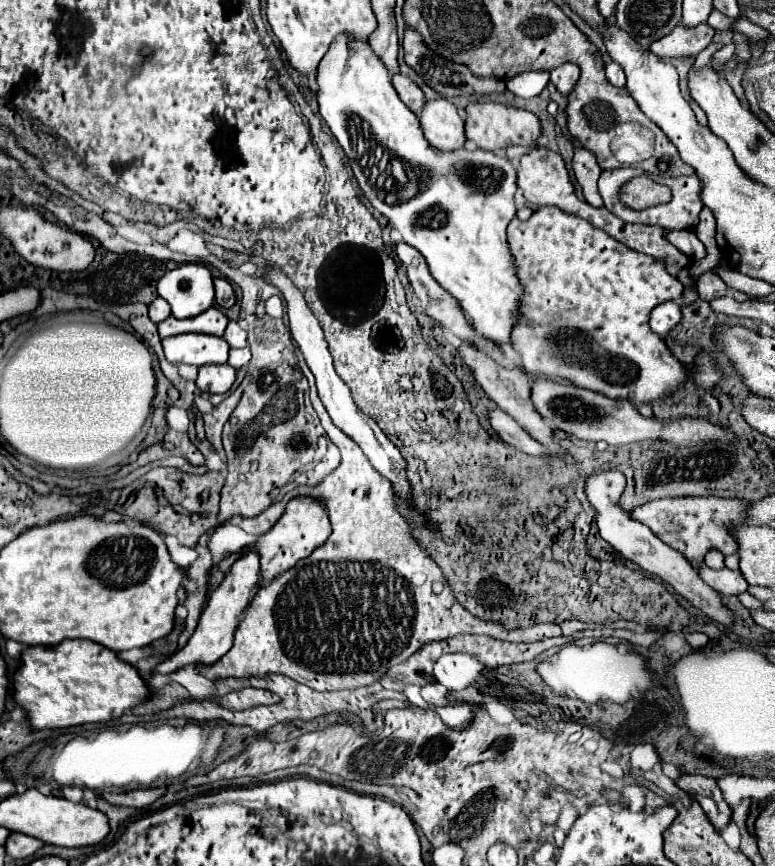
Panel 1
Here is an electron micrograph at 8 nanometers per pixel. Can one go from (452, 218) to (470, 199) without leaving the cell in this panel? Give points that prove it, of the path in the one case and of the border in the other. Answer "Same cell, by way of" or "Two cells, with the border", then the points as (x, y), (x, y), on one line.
Same cell, by way of (462, 210)

